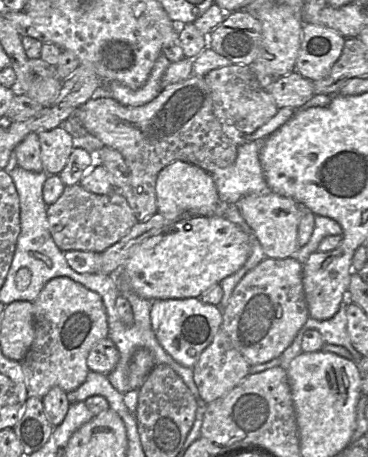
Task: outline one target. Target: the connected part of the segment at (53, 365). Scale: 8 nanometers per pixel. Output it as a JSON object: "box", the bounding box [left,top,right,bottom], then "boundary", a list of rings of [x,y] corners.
{"box":[22,277,108,398],"boundary":[[[55,277],[49,280],[34,306],[34,339],[22,362],[28,396],[43,398],[53,387],[59,387],[66,393],[78,388],[87,377],[89,368],[87,356],[92,346],[102,338],[108,337],[106,310],[99,294],[91,291],[68,277]]]}

